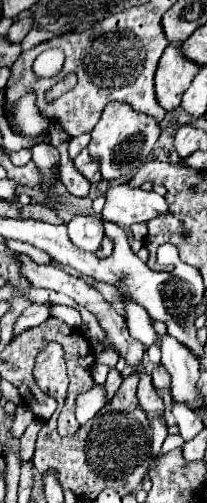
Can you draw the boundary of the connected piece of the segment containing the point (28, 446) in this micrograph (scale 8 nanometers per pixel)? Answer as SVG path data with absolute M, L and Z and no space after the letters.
M33 420L29 424L29 428L25 430L25 434L21 436L21 442L19 442L19 460L21 462L29 462L31 460L33 450L35 450L35 438L37 438L41 426L43 426L43 420Z

